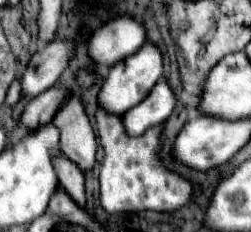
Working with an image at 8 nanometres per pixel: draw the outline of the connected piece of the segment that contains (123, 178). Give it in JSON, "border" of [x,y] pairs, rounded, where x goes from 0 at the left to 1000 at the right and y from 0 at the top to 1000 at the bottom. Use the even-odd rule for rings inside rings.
{"border":[[[390,474],[382,526],[414,629],[414,690],[398,724],[398,871],[422,914],[438,922],[558,914],[558,905],[685,914],[757,862],[765,845],[757,784],[661,733],[622,672],[645,543],[614,543],[582,560],[566,586],[518,595],[486,560],[486,517],[454,491],[414,491],[406,474]]]}

